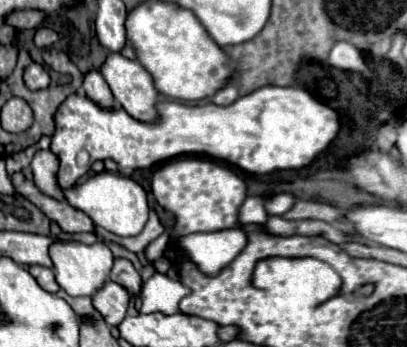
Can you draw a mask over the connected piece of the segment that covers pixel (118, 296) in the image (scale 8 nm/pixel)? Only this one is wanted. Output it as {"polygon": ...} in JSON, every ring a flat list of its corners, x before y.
{"polygon":[[108,280,104,284,104,288,98,290,92,296,92,300,94,300,96,310,106,320,106,324,118,326,124,320,124,316,126,316,126,310,128,310,128,304,130,304,132,296,130,296,130,292,124,286]]}

